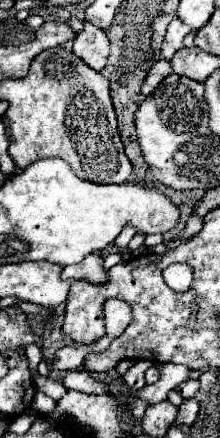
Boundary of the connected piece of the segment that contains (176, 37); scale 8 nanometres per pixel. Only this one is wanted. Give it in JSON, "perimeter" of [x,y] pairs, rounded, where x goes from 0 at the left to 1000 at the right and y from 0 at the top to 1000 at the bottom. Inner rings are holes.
{"perimeter":[[[814,39],[786,43],[786,53],[768,53],[750,94],[732,103],[732,130],[741,135],[777,135],[786,121],[832,107],[832,89],[841,89],[850,75],[868,75],[868,62],[850,53],[832,53]]]}

